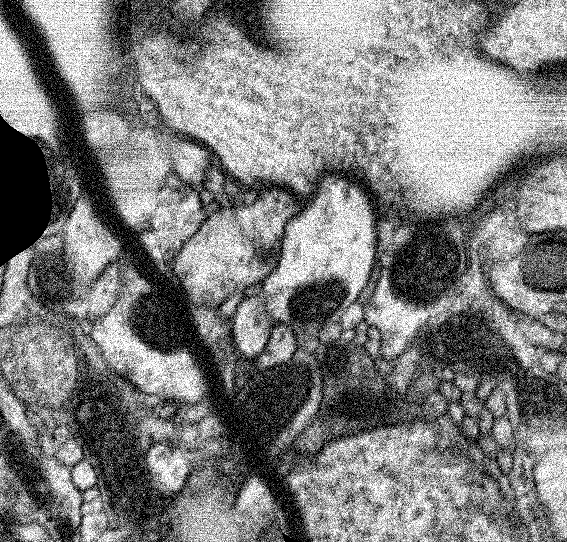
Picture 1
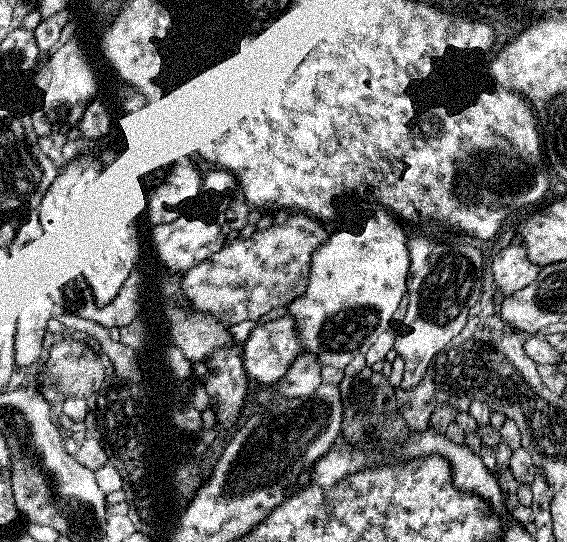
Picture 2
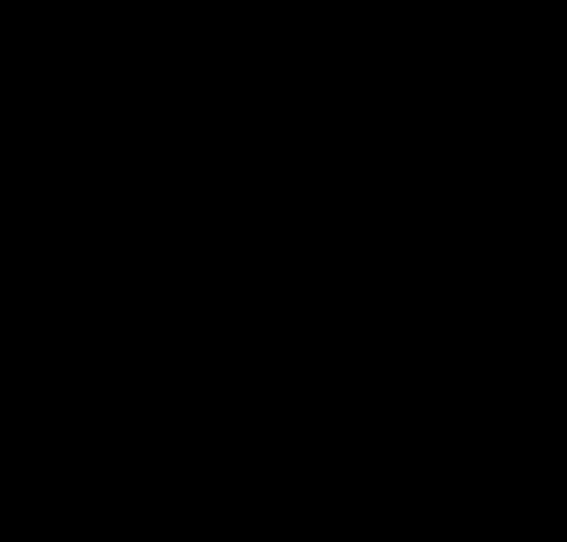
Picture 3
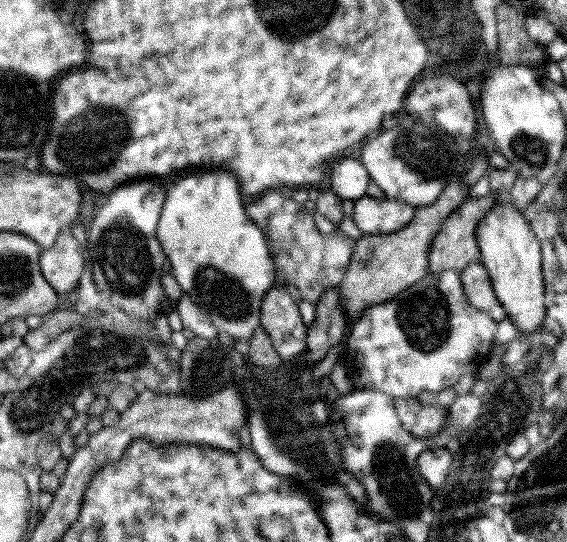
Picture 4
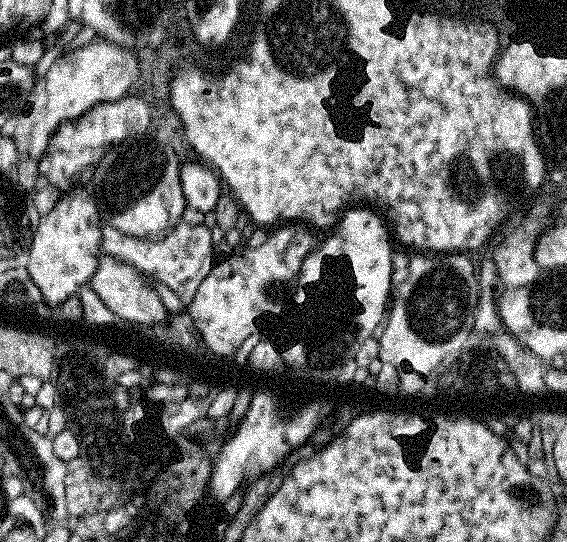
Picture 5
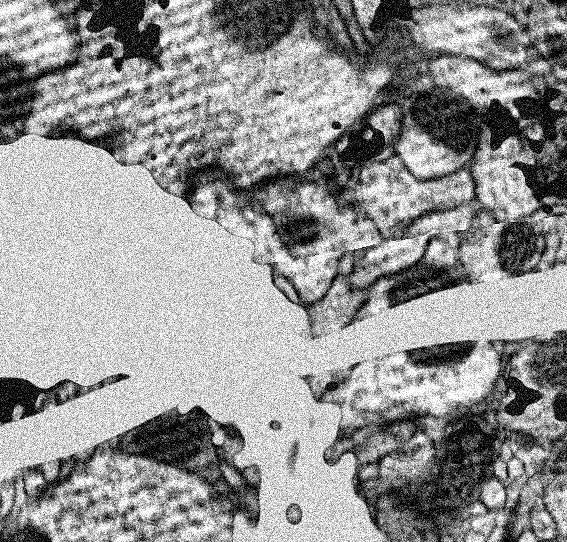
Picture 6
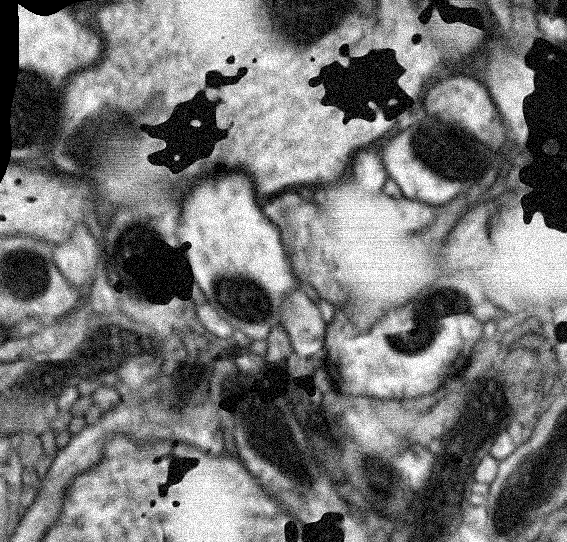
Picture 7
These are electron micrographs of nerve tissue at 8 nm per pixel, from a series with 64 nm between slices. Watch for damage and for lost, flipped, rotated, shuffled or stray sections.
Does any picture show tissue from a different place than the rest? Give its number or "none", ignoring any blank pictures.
none

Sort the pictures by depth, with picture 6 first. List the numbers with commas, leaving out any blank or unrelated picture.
6, 5, 1, 2, 7, 4

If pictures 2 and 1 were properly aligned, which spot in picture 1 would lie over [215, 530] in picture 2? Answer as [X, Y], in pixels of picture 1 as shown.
[266, 511]

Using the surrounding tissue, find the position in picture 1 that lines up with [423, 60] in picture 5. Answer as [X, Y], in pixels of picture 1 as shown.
[415, 36]

